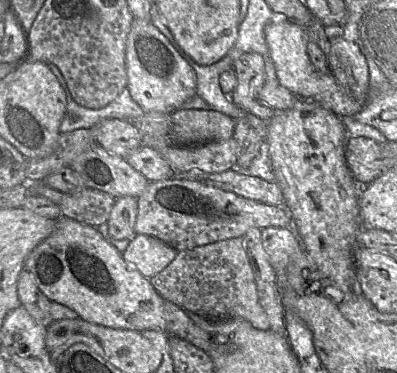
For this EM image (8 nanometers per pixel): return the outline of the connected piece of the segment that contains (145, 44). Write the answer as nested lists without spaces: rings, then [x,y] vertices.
[[[134,18],[126,42],[127,89],[146,112],[171,114],[196,95],[197,78],[191,65],[151,21]]]

